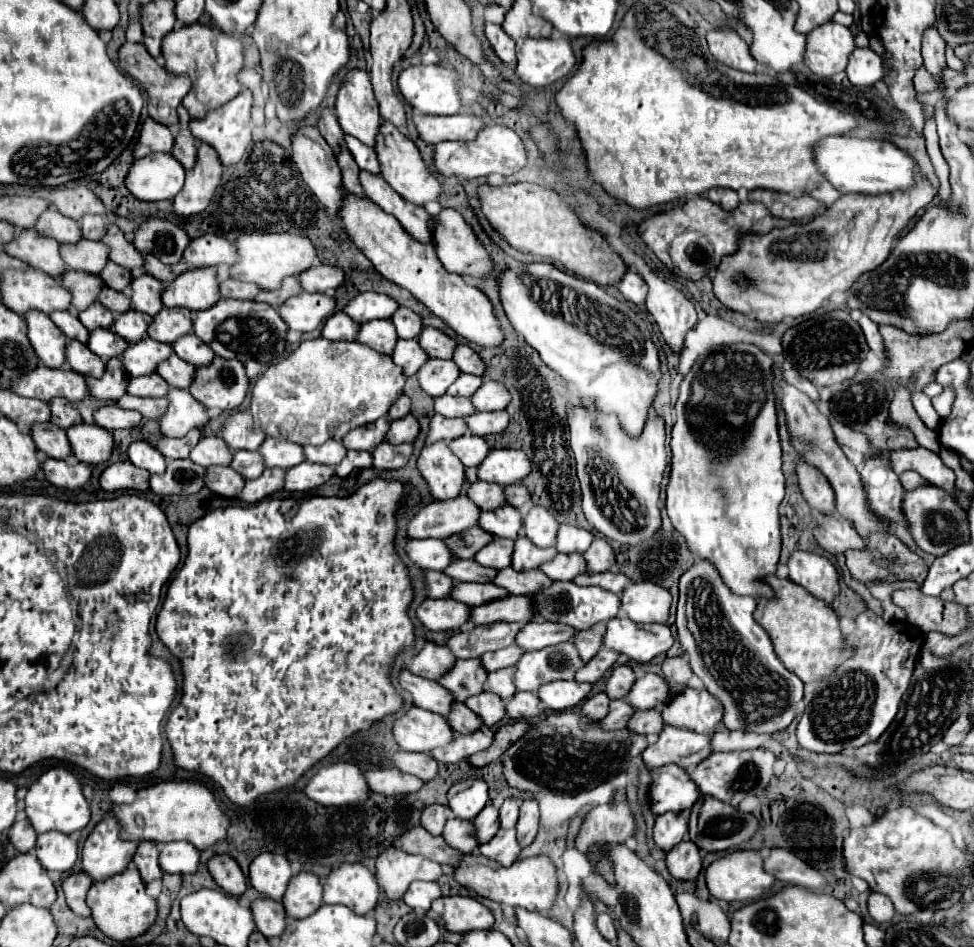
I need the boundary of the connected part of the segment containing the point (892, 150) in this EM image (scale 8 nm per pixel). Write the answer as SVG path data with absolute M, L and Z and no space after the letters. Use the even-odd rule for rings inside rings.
M834 136L834 138L822 138L818 146L814 146L814 162L818 170L822 170L822 176L840 192L860 192L860 194L884 194L894 190L906 190L914 184L914 158L908 152L902 152L890 142L882 140L870 140L870 138L852 138L852 136Z

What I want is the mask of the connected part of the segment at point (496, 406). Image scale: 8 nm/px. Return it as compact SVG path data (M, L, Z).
M488 380L482 384L482 388L470 398L474 408L484 412L492 412L492 410L506 410L506 406L510 404L510 392L506 390L506 386L502 382L494 382Z

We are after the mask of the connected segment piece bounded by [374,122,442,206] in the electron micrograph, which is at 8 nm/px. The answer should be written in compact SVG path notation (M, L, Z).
M382 122L376 144L374 144L378 162L380 162L380 170L382 170L382 178L408 202L424 206L424 202L428 200L436 200L442 194L442 188L438 184L438 178L434 174L428 172L426 164L420 158L418 148L414 146L414 142L410 142L392 122Z

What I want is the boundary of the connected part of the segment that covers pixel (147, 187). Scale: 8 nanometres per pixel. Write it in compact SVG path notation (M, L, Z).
M148 154L146 158L134 160L134 164L130 166L130 170L126 174L124 184L130 190L130 194L138 200L148 200L148 202L170 200L184 186L184 168L180 166L180 162L176 162L176 158L172 154Z

